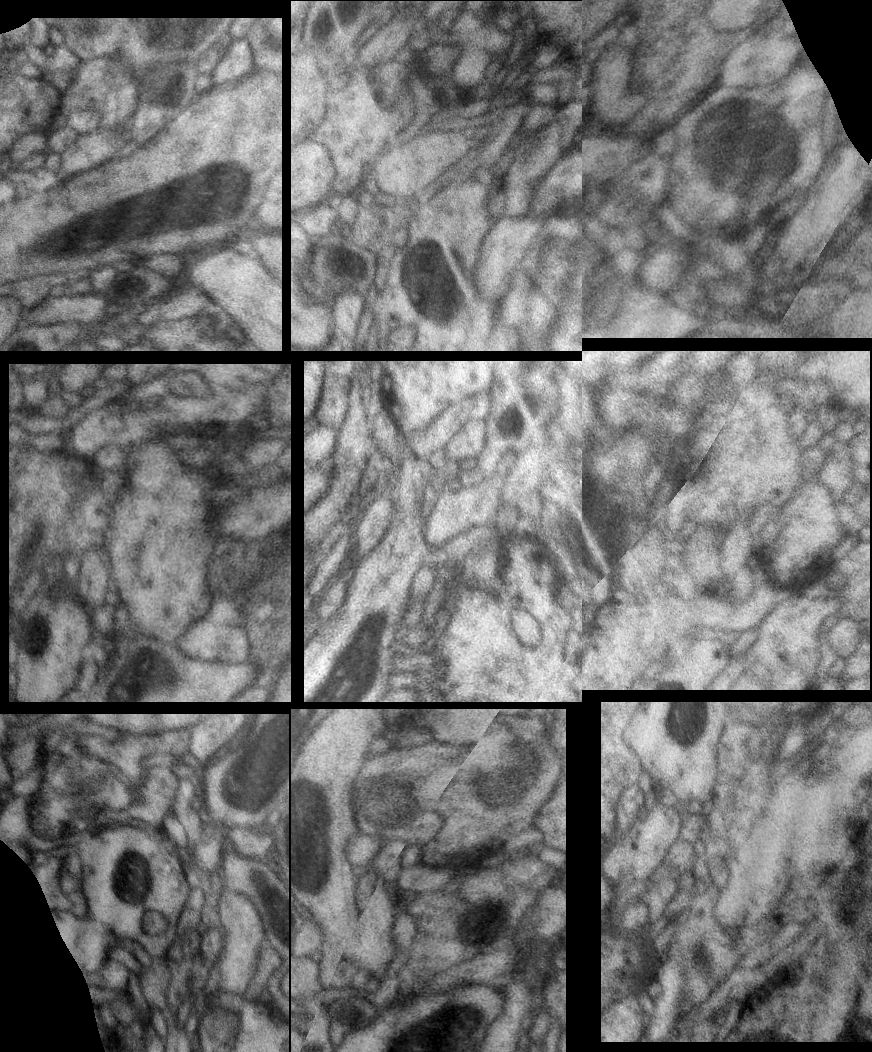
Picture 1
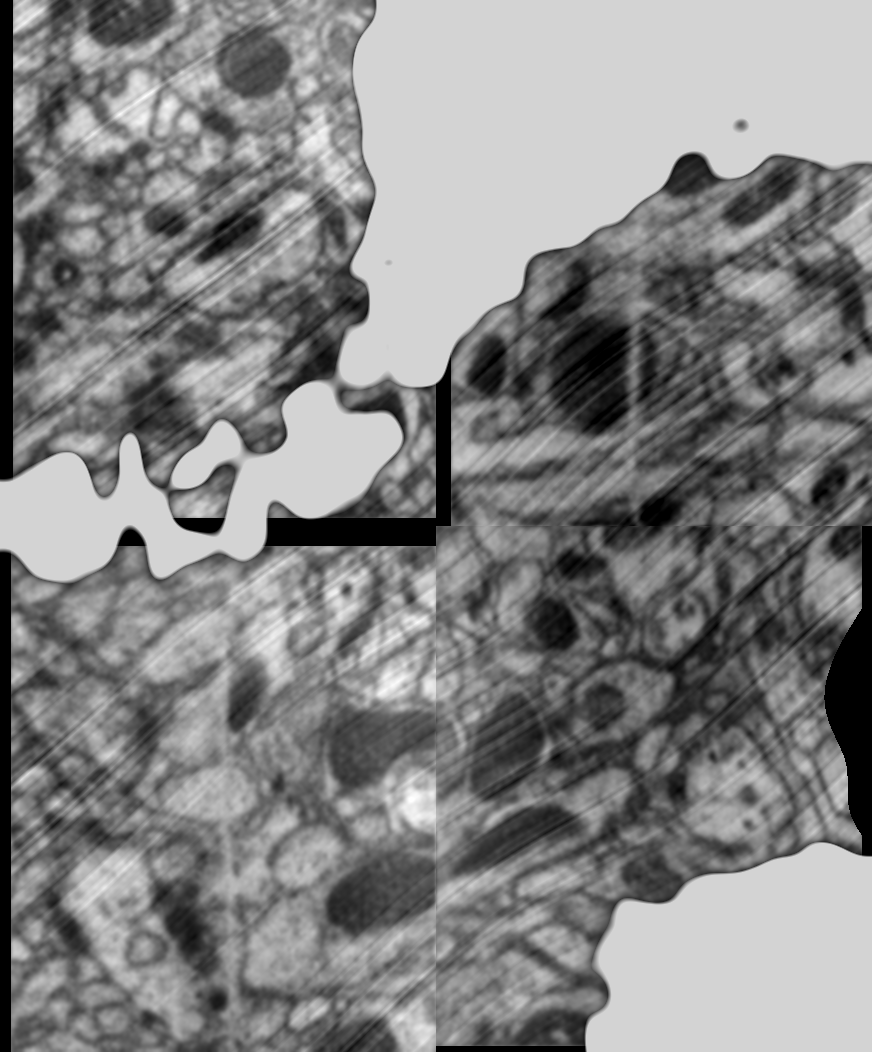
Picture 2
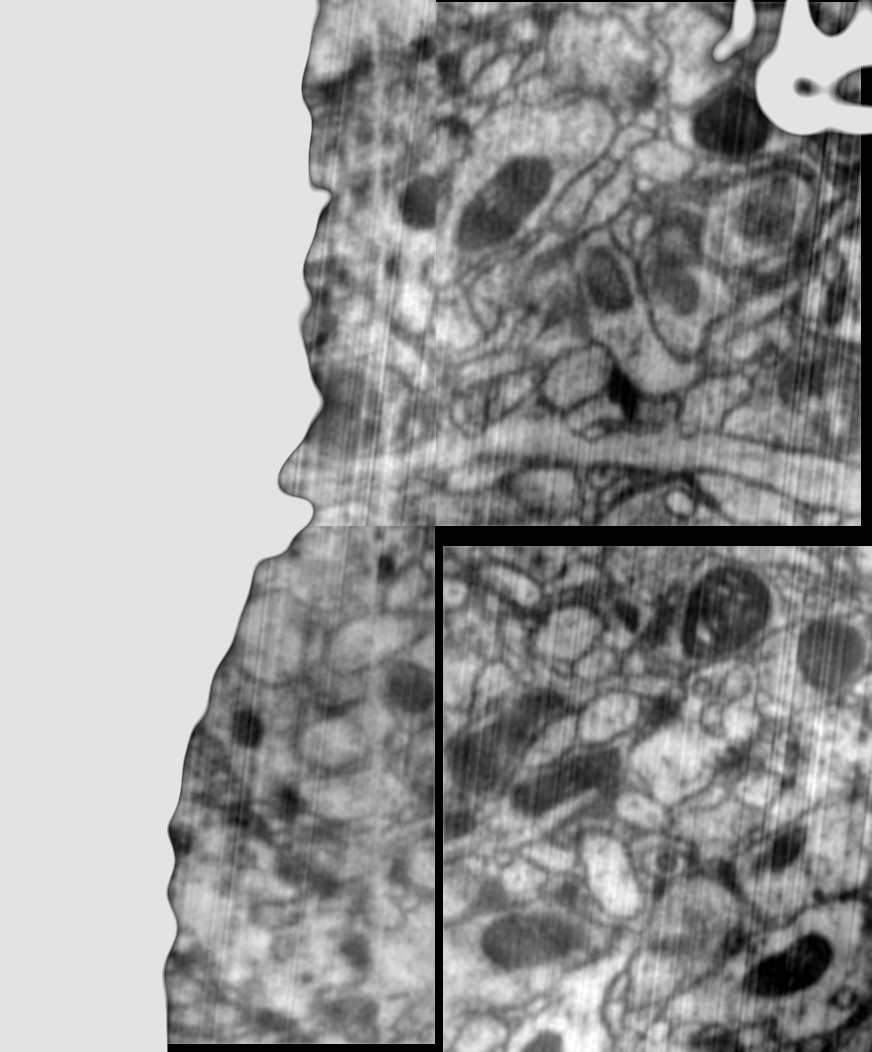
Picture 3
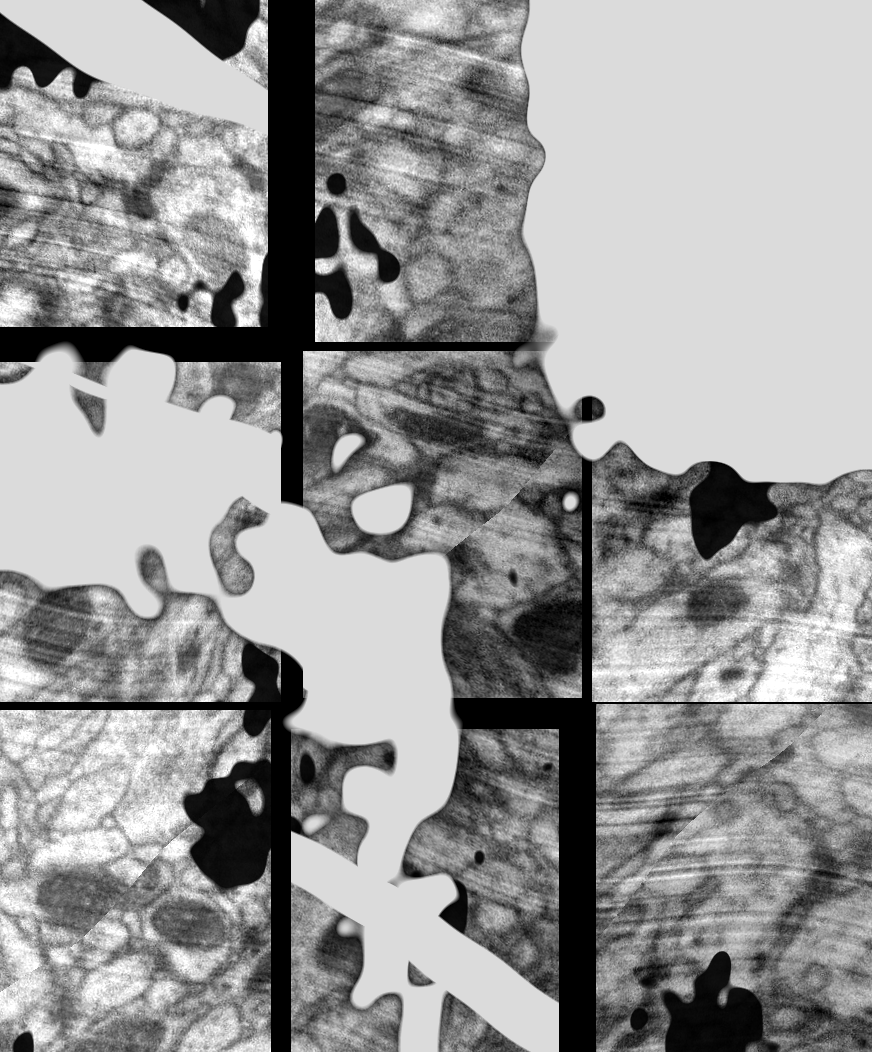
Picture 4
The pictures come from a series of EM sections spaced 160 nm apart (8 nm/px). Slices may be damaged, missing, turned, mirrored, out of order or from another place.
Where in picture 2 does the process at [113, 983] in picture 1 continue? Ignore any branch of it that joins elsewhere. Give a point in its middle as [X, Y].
[807, 732]

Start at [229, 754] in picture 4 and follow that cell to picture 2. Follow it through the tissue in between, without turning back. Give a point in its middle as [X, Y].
[565, 876]

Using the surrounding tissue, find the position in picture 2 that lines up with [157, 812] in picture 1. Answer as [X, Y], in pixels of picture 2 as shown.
[681, 845]

